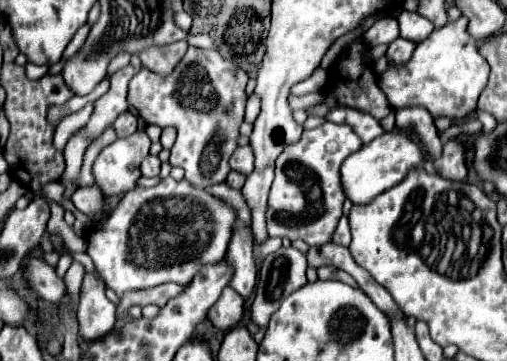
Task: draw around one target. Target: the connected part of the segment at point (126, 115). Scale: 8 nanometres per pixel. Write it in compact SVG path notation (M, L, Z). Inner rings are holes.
M124 111L118 115L118 119L114 121L114 129L118 137L128 137L136 131L138 127L138 117L132 111Z

